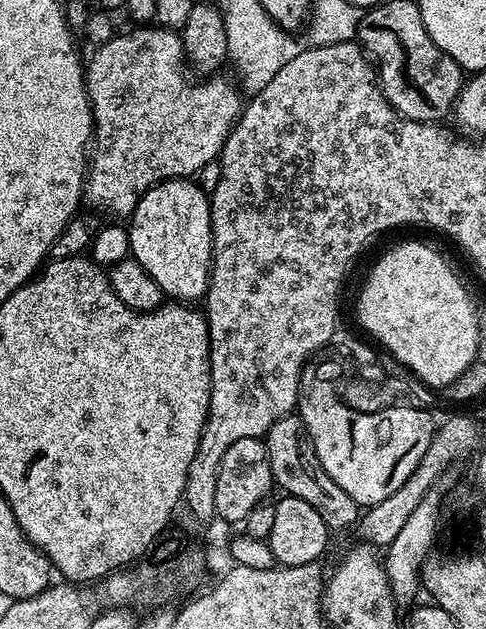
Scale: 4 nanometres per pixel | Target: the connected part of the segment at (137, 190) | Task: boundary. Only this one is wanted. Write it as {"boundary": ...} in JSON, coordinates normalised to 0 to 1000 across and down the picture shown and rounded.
{"boundary":[[[298,38],[288,45],[274,46],[282,48],[265,48],[259,54],[243,52],[220,64],[218,68],[202,72],[191,79],[193,86],[185,92],[181,87],[179,103],[175,105],[175,138],[179,140],[183,162],[191,167],[191,216],[195,231],[189,234],[187,250],[179,258],[171,321],[177,329],[183,326],[191,334],[226,334],[241,345],[235,348],[241,350],[263,348],[272,342],[274,332],[286,324],[292,312],[315,296],[342,289],[346,283],[395,285],[409,273],[409,267],[418,267],[418,261],[440,256],[453,246],[459,229],[500,173],[498,145],[481,132],[479,138],[467,126],[455,124],[457,121],[430,121],[414,127],[422,129],[414,132],[395,130],[389,126],[391,107],[385,103],[381,73],[372,67],[372,57],[366,49],[342,48],[340,43],[321,38]]]}

